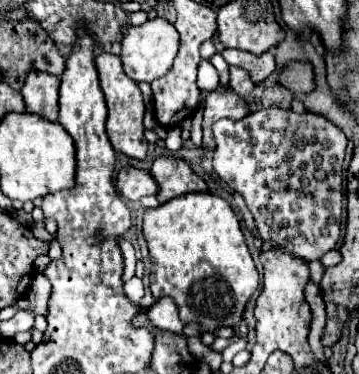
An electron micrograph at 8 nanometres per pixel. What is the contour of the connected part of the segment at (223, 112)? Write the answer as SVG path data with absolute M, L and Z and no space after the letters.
M226 89L224 95L210 93L204 107L204 121L202 121L202 149L214 149L214 135L212 135L212 123L218 119L242 119L248 113L248 103L236 95L232 89Z

